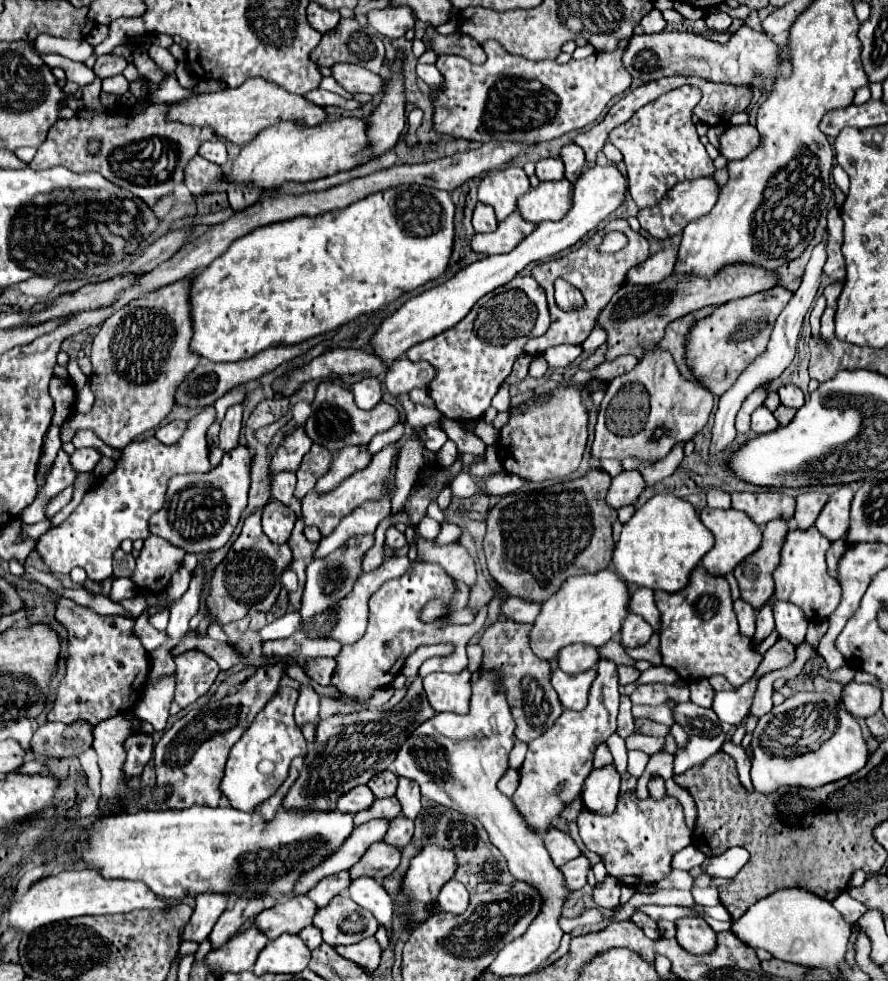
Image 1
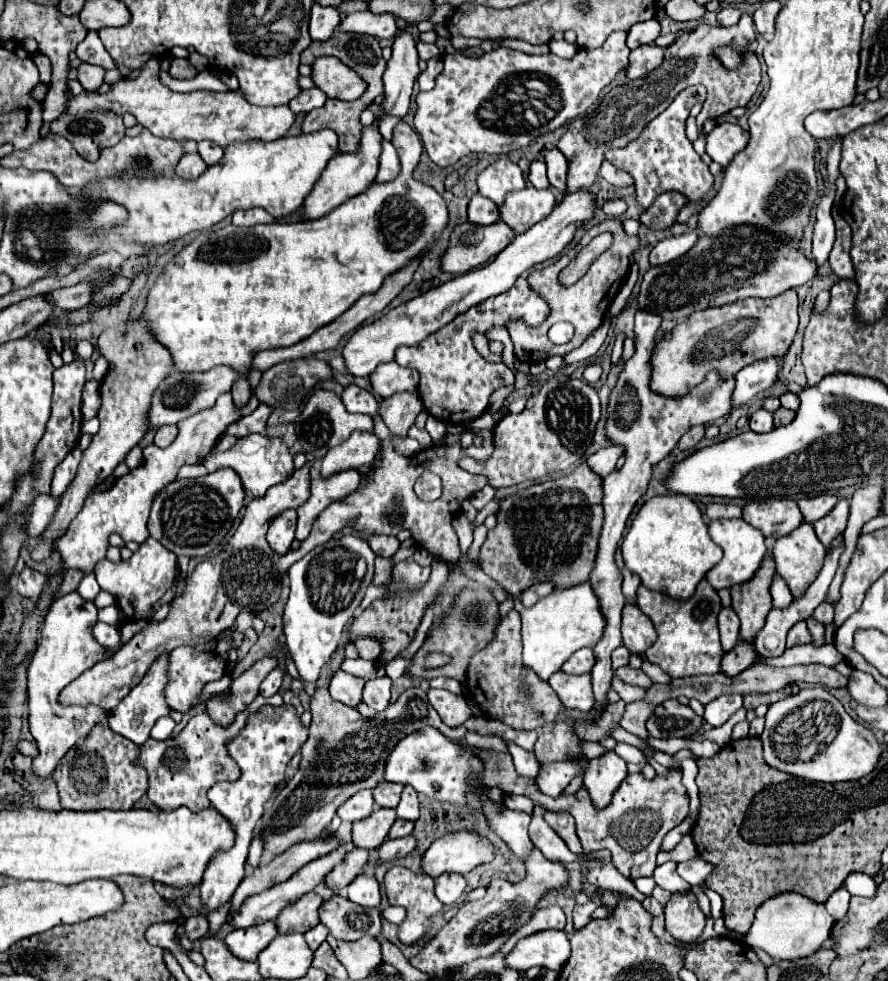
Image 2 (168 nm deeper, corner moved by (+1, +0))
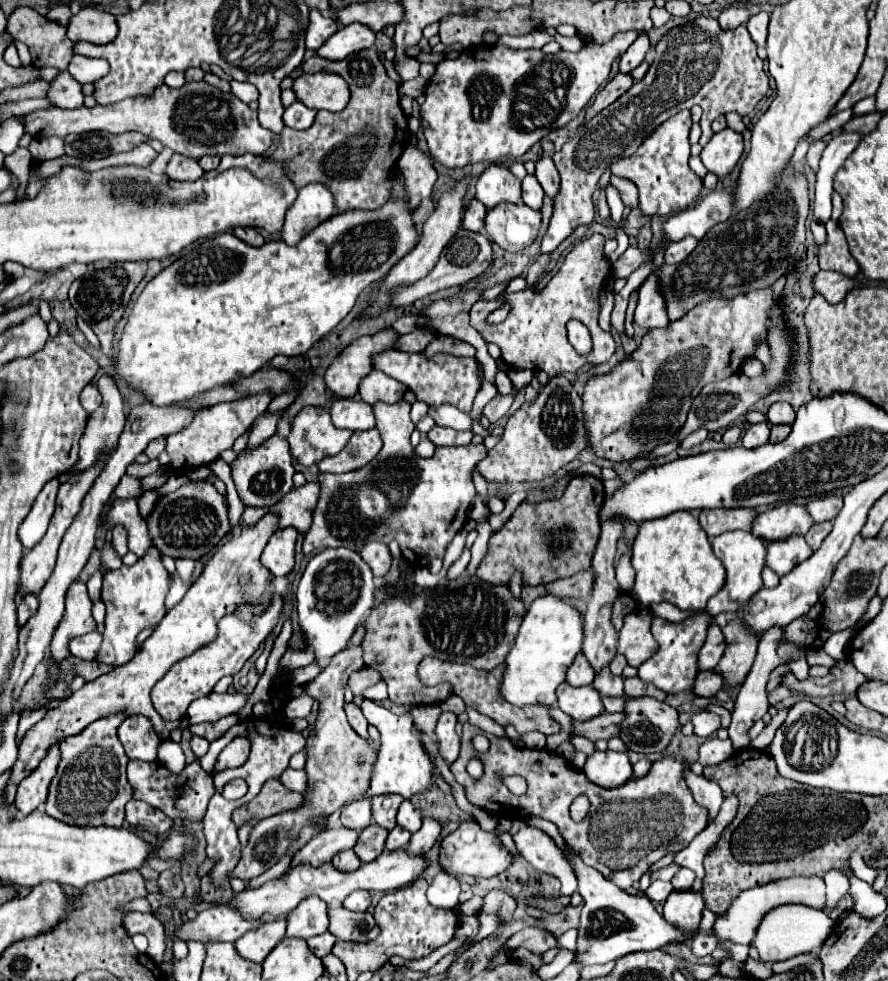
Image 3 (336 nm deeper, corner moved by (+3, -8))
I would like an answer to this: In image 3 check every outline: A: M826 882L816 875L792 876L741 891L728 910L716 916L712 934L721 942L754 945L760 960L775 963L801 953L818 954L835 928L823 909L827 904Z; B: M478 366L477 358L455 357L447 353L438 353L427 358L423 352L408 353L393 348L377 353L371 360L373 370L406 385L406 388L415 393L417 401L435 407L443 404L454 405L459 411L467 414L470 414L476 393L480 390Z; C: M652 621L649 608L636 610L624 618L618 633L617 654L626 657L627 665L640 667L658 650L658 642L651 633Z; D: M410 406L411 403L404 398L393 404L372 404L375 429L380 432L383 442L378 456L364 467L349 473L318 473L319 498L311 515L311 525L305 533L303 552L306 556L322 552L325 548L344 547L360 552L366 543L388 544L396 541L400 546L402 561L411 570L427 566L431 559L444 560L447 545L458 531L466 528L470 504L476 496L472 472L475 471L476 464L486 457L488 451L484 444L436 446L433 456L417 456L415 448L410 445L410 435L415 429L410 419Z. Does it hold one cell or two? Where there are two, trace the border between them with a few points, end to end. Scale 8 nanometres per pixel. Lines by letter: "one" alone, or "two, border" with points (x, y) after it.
A: two, border (822, 910), (812, 908), (806, 904), (779, 904), (761, 919), (751, 942)
B: one
C: one
D: one

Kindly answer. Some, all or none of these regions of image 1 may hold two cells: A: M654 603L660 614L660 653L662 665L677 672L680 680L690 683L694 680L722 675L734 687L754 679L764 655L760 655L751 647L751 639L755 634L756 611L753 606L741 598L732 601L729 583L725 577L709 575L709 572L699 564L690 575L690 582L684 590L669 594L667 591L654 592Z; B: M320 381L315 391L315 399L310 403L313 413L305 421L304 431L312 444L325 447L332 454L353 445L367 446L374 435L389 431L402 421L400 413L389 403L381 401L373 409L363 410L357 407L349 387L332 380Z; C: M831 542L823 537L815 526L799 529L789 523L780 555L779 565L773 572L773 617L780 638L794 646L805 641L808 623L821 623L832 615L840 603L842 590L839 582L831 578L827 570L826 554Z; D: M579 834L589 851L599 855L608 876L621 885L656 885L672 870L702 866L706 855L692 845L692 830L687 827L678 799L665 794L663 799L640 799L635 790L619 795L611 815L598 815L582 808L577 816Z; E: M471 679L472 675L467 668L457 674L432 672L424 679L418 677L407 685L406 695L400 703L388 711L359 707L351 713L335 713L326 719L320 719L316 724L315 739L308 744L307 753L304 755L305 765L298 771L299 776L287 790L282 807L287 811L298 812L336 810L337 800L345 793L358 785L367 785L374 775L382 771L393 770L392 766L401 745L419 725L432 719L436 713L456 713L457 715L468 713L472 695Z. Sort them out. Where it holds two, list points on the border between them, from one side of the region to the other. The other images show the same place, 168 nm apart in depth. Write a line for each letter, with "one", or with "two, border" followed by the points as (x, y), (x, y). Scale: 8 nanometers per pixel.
A: two, border (734, 601), (732, 603), (732, 611), (736, 617), (738, 630), (749, 637)
B: one
C: two, border (773, 600), (780, 599), (792, 602), (809, 621)
D: two, border (691, 844), (681, 848), (671, 858), (672, 869)
E: two, border (422, 679), (421, 682), (428, 703), (436, 712)

